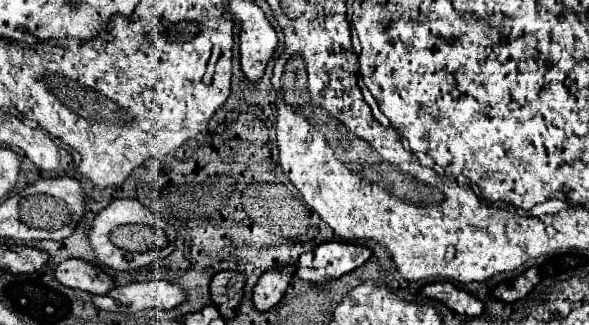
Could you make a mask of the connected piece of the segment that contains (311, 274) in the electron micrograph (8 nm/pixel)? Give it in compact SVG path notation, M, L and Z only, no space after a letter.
M326 242L314 252L306 252L298 258L294 276L312 284L324 284L356 270L370 258L370 254L368 248L350 242Z

